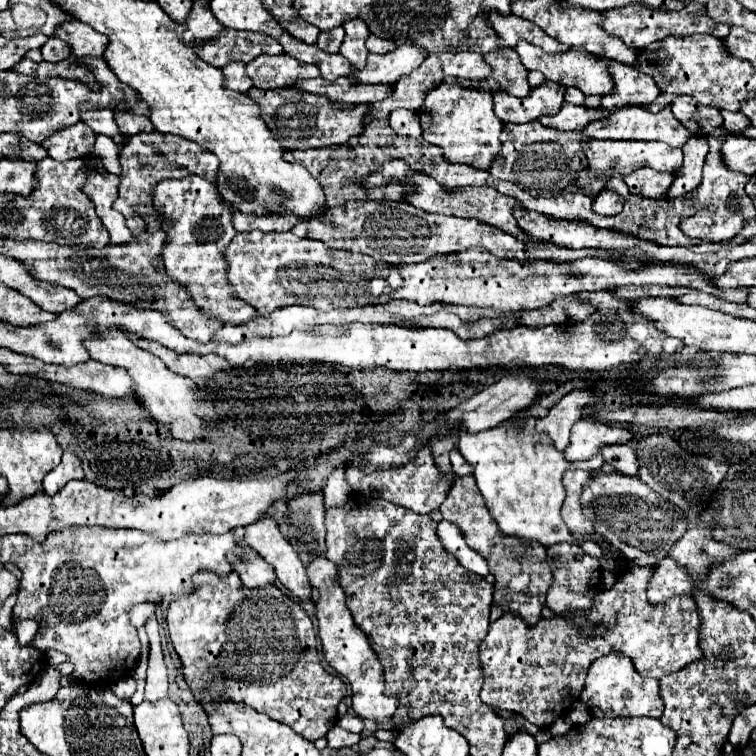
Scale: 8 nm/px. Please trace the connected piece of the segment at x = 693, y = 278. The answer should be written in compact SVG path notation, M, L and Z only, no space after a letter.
M468 248L456 254L436 254L436 258L428 258L418 264L402 264L396 266L400 270L400 290L396 290L394 298L406 298L418 304L464 304L476 308L492 308L498 312L510 310L534 310L540 306L550 304L558 296L568 296L580 290L608 290L626 284L636 286L684 286L702 290L708 294L716 294L722 300L730 302L746 302L746 288L736 290L718 290L712 286L710 280L700 274L700 270L692 266L644 266L644 270L628 270L624 264L614 260L600 260L600 258L582 258L576 262L516 262L508 258L496 258L488 254L484 248Z

